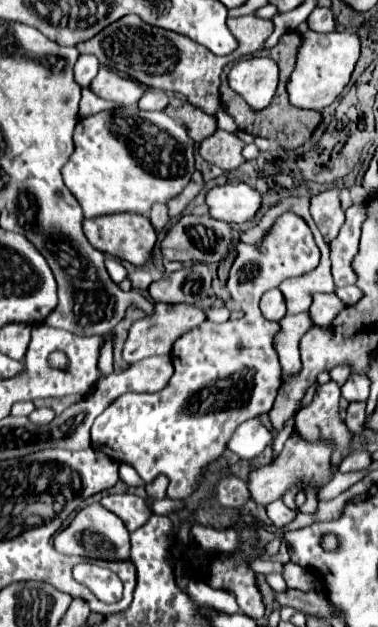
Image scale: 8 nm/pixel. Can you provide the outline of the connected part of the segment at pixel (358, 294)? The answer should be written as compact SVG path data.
M350 285L350 287L342 287L342 289L336 289L336 293L338 293L338 297L342 299L342 301L346 301L346 305L354 305L354 303L358 303L360 299L362 299L362 289L360 287L356 287L356 285Z

